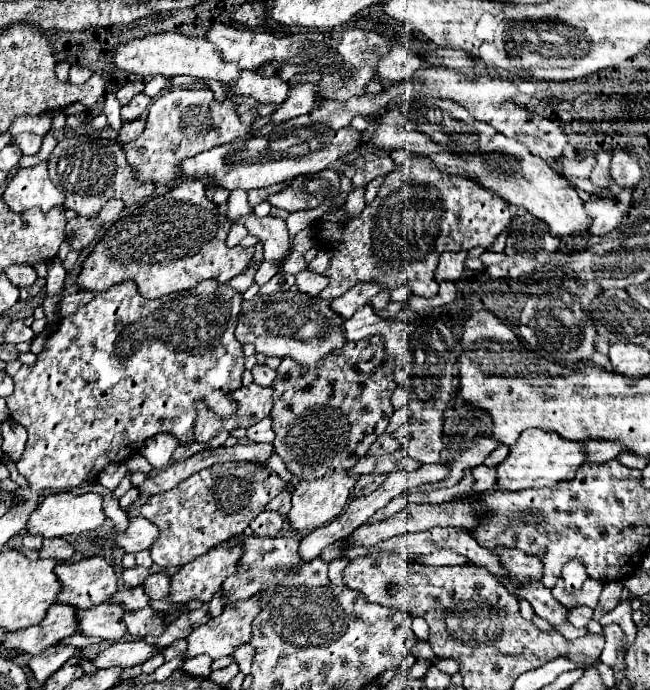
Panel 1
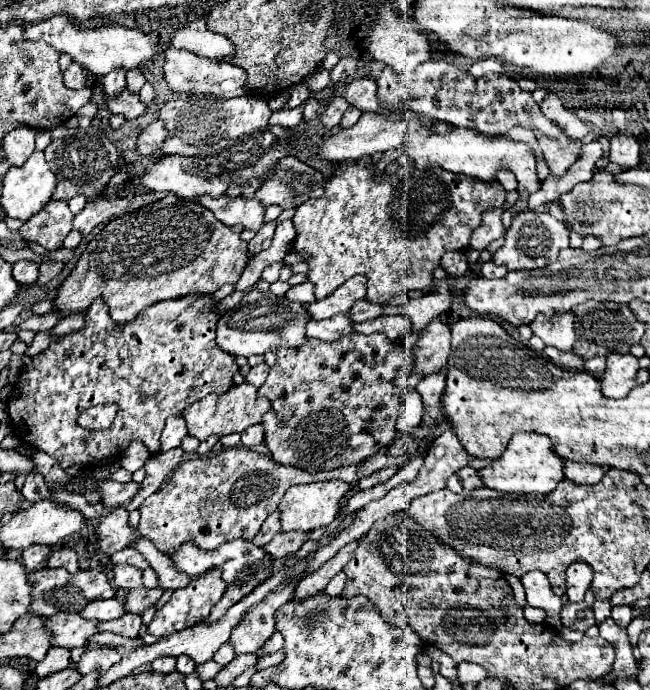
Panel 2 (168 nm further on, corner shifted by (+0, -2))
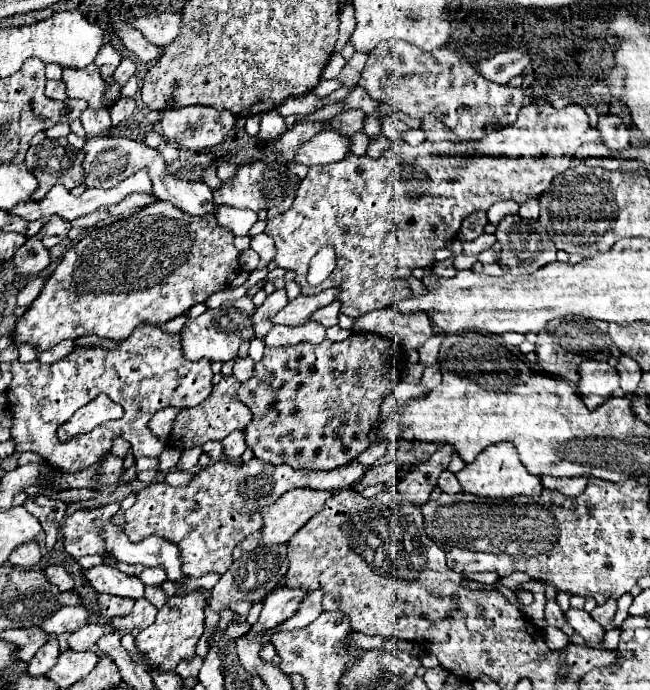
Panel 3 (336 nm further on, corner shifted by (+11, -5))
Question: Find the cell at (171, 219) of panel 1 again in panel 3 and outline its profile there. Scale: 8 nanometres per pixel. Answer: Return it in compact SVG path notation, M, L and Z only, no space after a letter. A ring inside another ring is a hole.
M156 202L128 218L94 228L74 244L44 284L40 296L16 322L12 340L14 344L28 342L40 352L62 340L76 340L90 334L114 342L126 340L140 324L160 326L188 312L194 304L204 302L210 294L228 288L240 272L238 256L234 234L218 226L214 216L188 216L168 202Z

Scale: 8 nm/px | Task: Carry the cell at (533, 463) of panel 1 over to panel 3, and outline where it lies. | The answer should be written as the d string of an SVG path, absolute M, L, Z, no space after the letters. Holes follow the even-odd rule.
M496 444L480 452L474 462L466 464L458 474L456 474L462 492L474 494L474 496L486 496L486 498L514 498L514 496L540 496L542 484L538 476L532 476L518 458L516 448L512 444Z

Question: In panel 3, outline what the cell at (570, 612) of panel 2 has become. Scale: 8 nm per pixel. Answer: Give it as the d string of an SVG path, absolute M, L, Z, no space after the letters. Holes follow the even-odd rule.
M546 600L546 612L544 612L544 616L546 616L546 622L550 624L550 626L562 626L562 624L566 624L566 620L564 620L564 612L560 610L560 606L556 604L556 600Z

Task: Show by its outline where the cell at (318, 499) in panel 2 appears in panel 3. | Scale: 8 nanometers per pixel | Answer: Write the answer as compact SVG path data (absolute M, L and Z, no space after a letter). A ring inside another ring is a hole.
M294 488L272 506L262 508L262 546L288 542L314 514L318 514L332 492Z

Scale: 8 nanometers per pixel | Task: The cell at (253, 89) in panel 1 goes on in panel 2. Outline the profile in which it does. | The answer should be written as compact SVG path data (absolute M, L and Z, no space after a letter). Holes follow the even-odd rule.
M175 47L165 49L165 81L173 91L181 91L181 93L213 93L221 99L233 99L233 97L243 97L243 95L265 97L261 93L251 93L251 89L245 87L247 73L241 67L223 63L219 59L207 59L195 53L179 51Z

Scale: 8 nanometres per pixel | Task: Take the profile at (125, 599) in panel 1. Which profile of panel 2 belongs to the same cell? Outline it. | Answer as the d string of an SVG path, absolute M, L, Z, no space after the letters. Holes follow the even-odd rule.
M119 597L91 601L91 605L87 605L87 607L83 609L83 617L87 617L87 619L97 619L97 621L119 619L123 613L125 613L125 603L123 603Z

